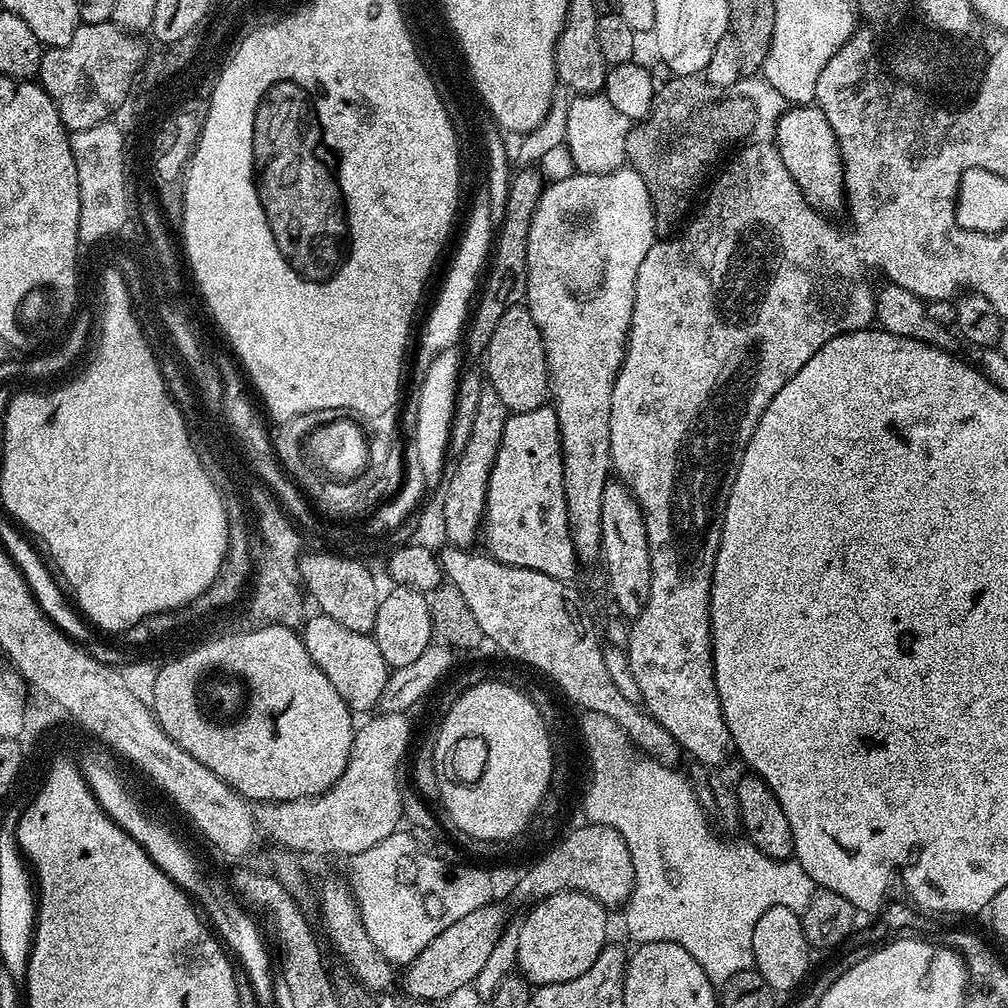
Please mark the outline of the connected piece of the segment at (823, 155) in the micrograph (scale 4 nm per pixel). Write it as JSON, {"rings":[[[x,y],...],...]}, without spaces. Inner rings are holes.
{"rings":[[[792,106],[780,115],[774,143],[782,162],[790,170],[790,178],[798,182],[798,190],[811,208],[821,214],[845,211],[846,195],[843,156],[830,122],[816,106]]]}

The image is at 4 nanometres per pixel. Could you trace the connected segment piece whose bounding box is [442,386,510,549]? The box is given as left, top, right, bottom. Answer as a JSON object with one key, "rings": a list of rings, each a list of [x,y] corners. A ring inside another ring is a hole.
{"rings":[[[484,386],[476,400],[476,409],[470,421],[470,438],[466,446],[455,457],[456,465],[451,465],[442,488],[445,512],[445,541],[458,548],[471,549],[476,540],[476,531],[481,531],[482,517],[486,512],[488,499],[488,479],[502,442],[502,430],[510,413],[508,407],[498,398],[491,386]],[[452,472],[452,473],[451,473]],[[448,484],[448,485],[447,485]]]}

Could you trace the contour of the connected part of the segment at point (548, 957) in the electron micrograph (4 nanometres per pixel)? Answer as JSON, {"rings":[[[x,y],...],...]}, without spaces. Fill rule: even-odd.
{"rings":[[[559,892],[539,901],[533,908],[536,909],[525,918],[524,924],[519,925],[520,933],[516,951],[516,968],[519,975],[533,985],[539,986],[570,982],[578,978],[578,974],[586,974],[586,970],[594,966],[598,954],[610,940],[608,936],[609,913],[604,905],[598,903],[593,896],[587,896],[585,892]]]}

